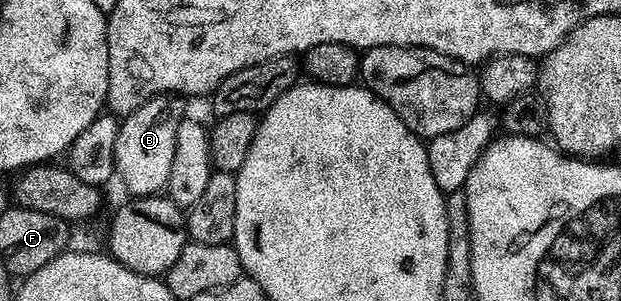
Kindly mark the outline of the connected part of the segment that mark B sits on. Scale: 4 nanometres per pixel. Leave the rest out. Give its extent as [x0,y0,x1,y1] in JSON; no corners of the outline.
[115,95,185,197]

